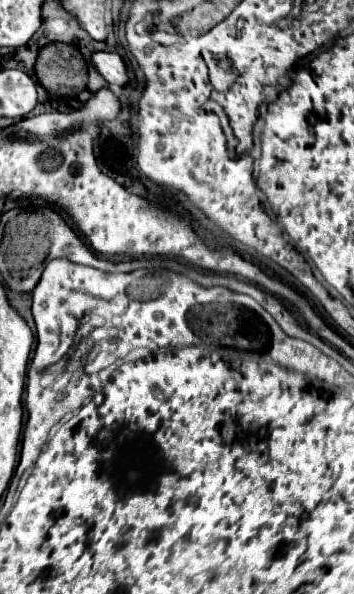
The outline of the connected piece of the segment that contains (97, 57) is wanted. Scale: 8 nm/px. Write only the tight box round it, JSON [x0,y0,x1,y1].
[90,52,128,86]

